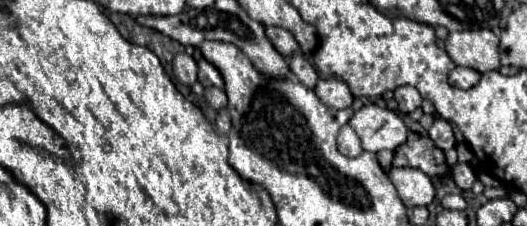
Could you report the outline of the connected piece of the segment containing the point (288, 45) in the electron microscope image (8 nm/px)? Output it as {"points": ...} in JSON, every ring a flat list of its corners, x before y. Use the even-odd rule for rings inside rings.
{"points":[[268,26,266,36,282,56,292,56,298,50,298,42,294,40,294,36,280,26]]}

